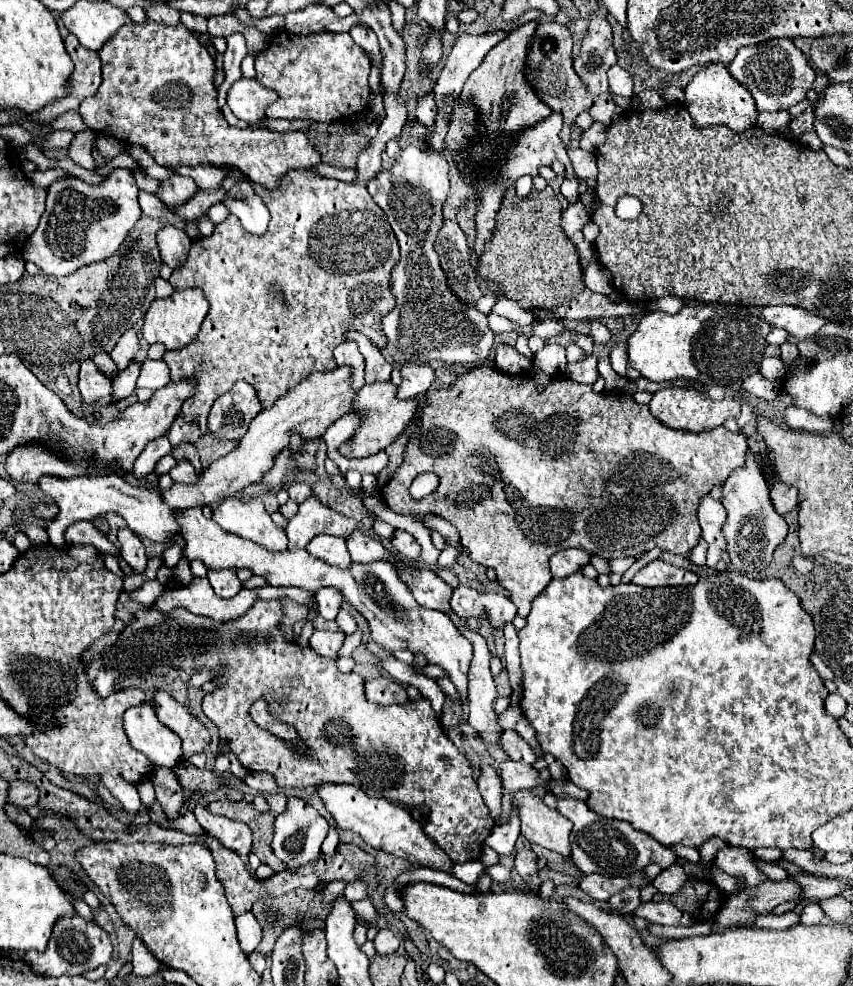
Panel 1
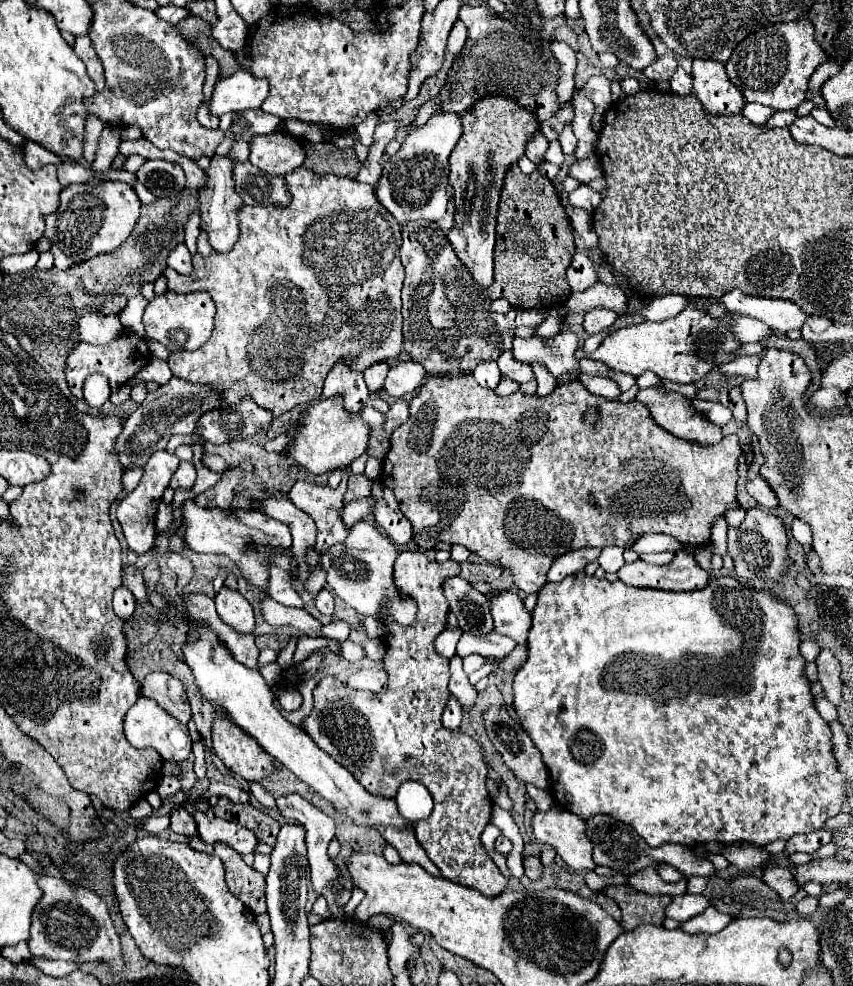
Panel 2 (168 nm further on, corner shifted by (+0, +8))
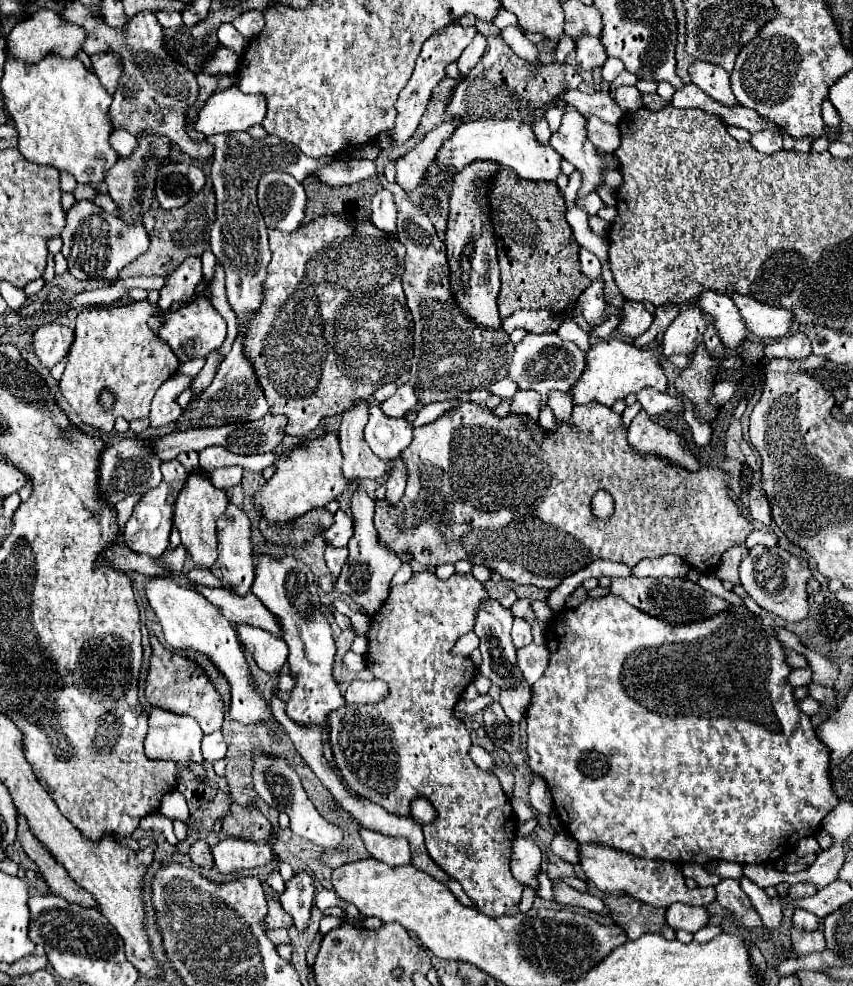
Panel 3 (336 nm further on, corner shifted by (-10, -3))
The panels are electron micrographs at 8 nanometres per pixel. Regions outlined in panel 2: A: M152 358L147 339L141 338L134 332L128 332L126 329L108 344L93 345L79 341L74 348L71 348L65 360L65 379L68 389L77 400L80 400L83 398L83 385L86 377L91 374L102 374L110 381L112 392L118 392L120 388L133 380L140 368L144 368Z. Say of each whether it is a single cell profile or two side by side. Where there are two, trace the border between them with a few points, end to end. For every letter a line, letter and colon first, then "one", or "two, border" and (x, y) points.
A: one

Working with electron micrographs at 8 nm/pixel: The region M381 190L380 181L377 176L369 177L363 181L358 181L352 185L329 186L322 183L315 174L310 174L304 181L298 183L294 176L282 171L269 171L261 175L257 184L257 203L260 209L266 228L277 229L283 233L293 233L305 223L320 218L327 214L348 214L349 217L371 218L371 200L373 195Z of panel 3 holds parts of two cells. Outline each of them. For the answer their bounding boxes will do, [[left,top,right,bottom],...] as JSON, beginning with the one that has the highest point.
[[257,171,307,233],[302,174,381,224]]

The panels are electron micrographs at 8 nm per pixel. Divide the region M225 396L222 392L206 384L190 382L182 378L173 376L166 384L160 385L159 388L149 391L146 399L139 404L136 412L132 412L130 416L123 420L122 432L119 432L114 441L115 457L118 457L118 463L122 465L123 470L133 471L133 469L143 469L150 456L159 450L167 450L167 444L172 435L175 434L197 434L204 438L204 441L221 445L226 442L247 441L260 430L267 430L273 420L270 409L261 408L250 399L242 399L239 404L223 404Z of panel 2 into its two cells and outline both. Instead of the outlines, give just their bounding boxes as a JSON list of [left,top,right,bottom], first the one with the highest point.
[[114,376,225,470],[194,399,273,445]]

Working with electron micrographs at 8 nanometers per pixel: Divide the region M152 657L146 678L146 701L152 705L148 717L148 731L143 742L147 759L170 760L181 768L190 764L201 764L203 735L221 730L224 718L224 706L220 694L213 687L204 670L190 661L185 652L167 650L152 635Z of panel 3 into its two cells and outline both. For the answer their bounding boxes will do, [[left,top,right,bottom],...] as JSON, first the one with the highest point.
[[146,635,224,735],[143,708,205,768]]

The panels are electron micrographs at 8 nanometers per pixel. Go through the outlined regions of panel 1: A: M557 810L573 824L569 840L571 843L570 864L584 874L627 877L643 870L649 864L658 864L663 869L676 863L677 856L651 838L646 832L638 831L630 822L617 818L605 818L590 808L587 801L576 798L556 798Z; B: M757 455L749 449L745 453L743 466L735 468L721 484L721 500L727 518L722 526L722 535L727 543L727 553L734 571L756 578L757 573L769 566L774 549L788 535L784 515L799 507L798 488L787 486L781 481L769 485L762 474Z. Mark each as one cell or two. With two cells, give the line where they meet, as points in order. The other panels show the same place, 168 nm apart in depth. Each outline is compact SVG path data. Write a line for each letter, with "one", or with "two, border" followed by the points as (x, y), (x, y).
A: one
B: two, border (771, 485), (769, 487), (771, 504), (783, 516)

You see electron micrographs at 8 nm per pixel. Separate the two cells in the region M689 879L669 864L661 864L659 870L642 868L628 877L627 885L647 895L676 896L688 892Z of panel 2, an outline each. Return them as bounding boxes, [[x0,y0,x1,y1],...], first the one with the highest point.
[[657,864,683,883],[627,868,689,896]]

